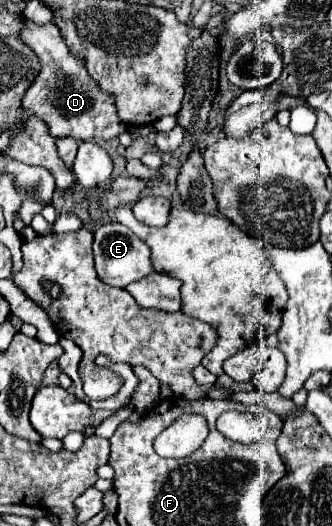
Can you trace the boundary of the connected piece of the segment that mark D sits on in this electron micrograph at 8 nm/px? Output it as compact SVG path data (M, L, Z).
M22 18L22 30L18 38L26 46L30 46L30 50L34 50L40 62L38 78L30 84L30 88L22 96L20 108L26 112L26 116L40 118L48 126L50 136L54 138L70 136L76 140L108 140L126 132L126 126L120 122L116 114L112 94L100 90L98 82L90 78L82 58L70 54L54 22L34 24L32 20Z

